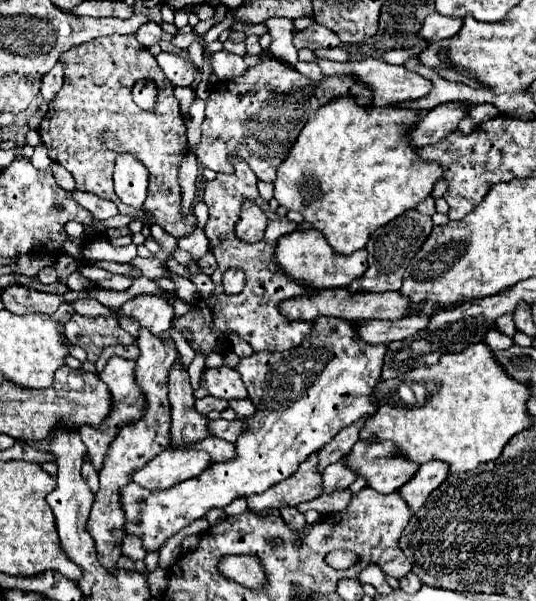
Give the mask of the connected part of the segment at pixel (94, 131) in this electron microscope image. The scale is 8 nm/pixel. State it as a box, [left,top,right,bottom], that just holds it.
[39,34,197,238]

